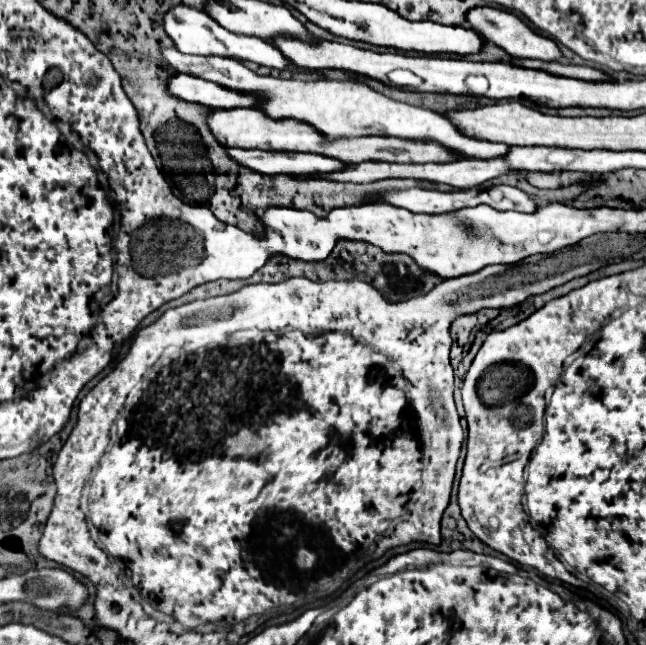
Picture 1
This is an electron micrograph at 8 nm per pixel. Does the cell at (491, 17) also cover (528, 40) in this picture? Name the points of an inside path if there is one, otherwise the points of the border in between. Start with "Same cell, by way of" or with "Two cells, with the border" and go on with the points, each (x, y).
Same cell, by way of (511, 24)

